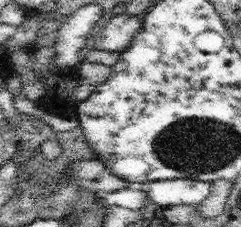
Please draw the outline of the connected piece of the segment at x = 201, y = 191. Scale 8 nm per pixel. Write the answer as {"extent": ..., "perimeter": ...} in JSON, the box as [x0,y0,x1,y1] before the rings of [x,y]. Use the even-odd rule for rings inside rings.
{"extent":[139,178,211,207],"perimeter":[[[174,178],[142,182],[139,186],[151,201],[166,207],[171,205],[197,205],[211,191],[211,182],[190,178]]]}

